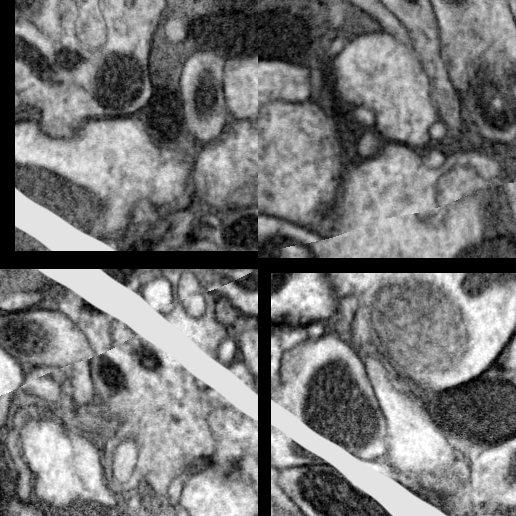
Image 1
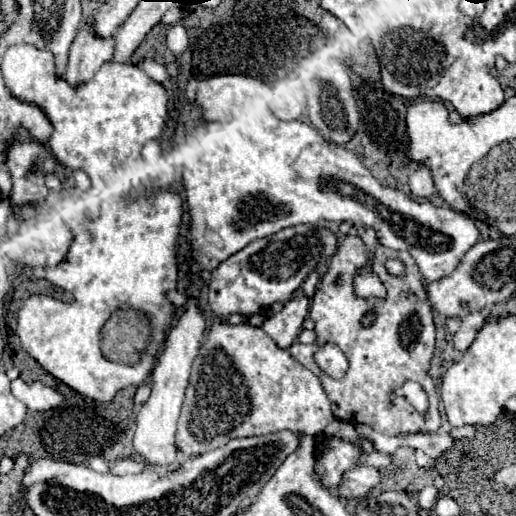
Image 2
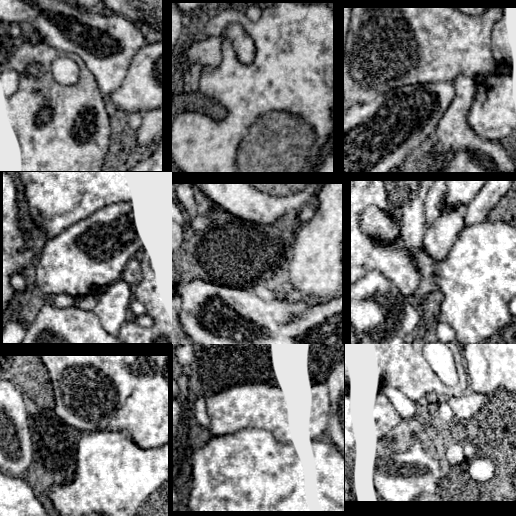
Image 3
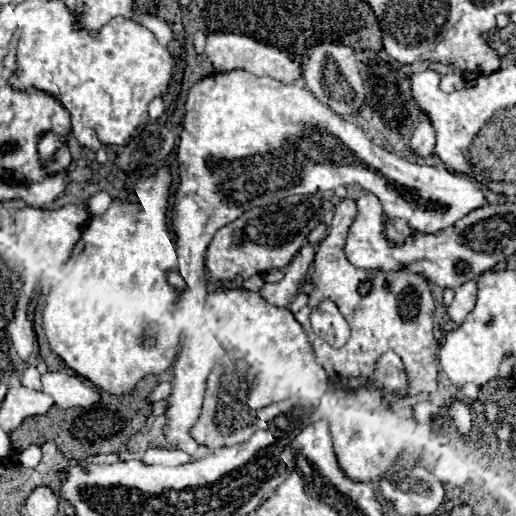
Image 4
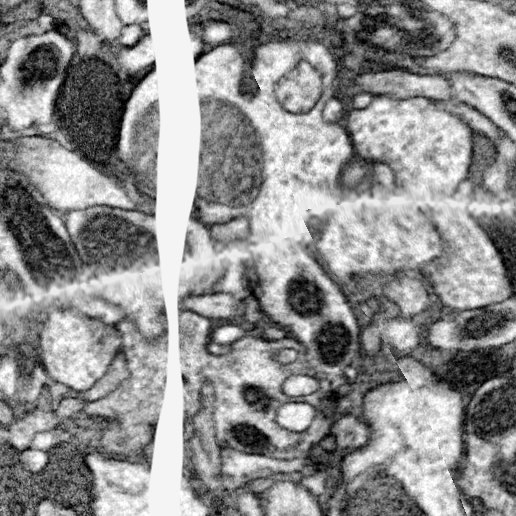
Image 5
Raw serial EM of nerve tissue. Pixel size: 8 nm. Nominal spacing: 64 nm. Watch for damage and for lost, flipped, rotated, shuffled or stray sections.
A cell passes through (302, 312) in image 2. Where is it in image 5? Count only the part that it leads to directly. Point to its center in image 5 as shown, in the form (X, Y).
(221, 306)

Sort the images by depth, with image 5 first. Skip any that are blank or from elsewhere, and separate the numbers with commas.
5, 1, 3, 2, 4

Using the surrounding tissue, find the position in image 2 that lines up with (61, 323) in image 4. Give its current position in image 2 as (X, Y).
(36, 329)

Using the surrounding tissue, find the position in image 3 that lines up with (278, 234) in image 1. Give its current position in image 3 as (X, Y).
(96, 226)

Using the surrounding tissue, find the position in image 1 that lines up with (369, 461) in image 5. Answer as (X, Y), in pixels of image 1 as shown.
(117, 212)

